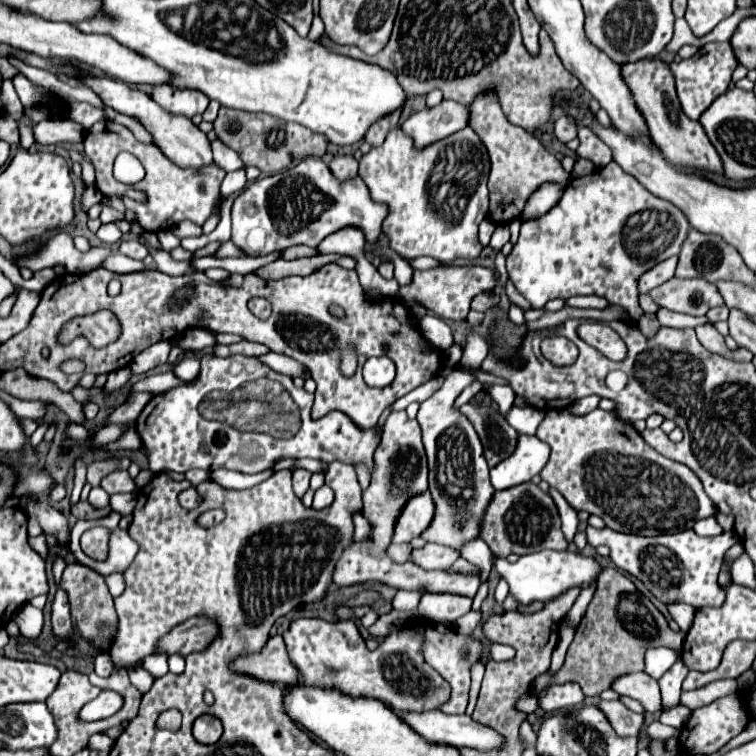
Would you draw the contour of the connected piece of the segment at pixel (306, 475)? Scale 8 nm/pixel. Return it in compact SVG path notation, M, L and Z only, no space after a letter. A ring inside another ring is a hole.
M294 469L292 473L294 473L294 477L292 477L294 479L294 493L298 493L298 497L302 497L306 493L306 489L308 489L312 473L306 471L306 469Z

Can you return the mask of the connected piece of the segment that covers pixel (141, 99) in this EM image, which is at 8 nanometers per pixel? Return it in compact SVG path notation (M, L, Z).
M86 77L82 79L90 89L94 89L106 107L112 107L116 109L118 113L124 113L124 115L130 115L130 117L138 117L140 123L152 133L156 145L176 163L176 165L182 165L182 167L188 167L188 169L200 169L200 167L206 167L206 165L212 165L214 159L212 159L212 145L210 145L210 139L206 137L204 131L200 131L190 119L186 117L178 117L178 115L170 115L166 113L162 107L158 107L154 103L154 99L144 93L144 91L138 91L138 89L132 89L128 83L124 81L116 81L116 79L110 79L110 77Z

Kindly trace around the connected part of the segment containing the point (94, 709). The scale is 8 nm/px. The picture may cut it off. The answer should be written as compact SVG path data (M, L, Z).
M102 689L96 699L92 699L90 703L84 705L84 709L80 711L80 717L86 721L106 719L106 717L112 717L114 713L118 713L122 709L122 705L124 705L124 697L118 691Z

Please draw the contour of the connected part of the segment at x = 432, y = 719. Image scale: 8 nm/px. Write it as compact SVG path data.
M396 711L416 733L420 733L426 741L444 743L452 747L470 747L488 753L490 749L502 749L500 733L488 729L486 725L478 725L470 715L448 715L442 711L426 711L426 713L402 713Z

